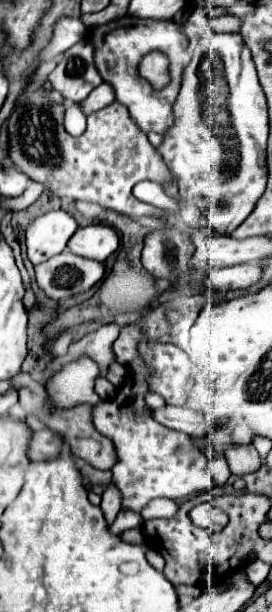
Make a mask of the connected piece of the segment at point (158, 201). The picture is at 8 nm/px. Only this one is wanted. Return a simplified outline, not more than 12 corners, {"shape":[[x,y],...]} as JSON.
{"shape":[[138,182],[136,198],[178,212],[178,202],[168,198],[158,182]]}

